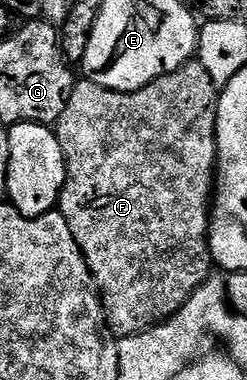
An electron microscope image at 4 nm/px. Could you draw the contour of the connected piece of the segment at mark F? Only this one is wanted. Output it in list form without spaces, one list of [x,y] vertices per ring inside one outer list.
[[[197,61],[185,64],[168,75],[162,75],[136,91],[114,91],[105,89],[86,77],[80,78],[73,89],[73,97],[69,97],[69,105],[65,105],[65,113],[53,124],[55,136],[59,139],[61,153],[67,166],[67,180],[59,194],[57,210],[65,217],[69,225],[69,233],[73,233],[73,241],[81,249],[85,261],[89,265],[89,273],[93,277],[95,287],[99,291],[99,300],[103,302],[103,312],[107,318],[107,328],[116,337],[136,335],[172,319],[177,312],[197,293],[197,289],[210,279],[213,274],[213,260],[209,242],[211,225],[211,208],[213,206],[213,180],[217,175],[217,109],[219,108],[220,88],[209,73],[205,73],[205,65]]]

